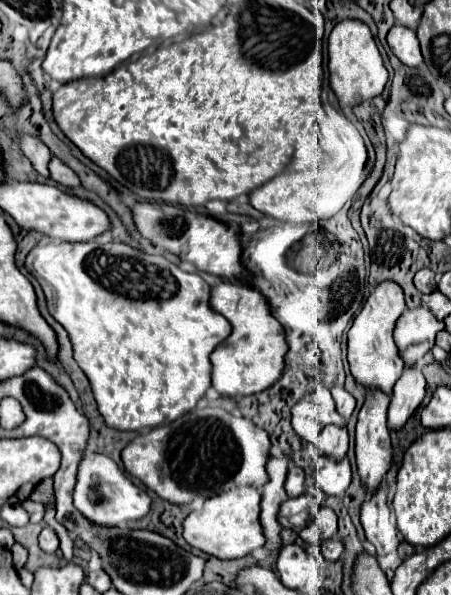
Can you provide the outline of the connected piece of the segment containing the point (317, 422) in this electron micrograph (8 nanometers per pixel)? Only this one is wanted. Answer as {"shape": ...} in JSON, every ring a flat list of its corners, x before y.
{"shape":[[317,386,311,394,303,396,293,408,293,428,305,440,317,440,327,424,345,426,345,418,337,414,331,392,325,386]]}

